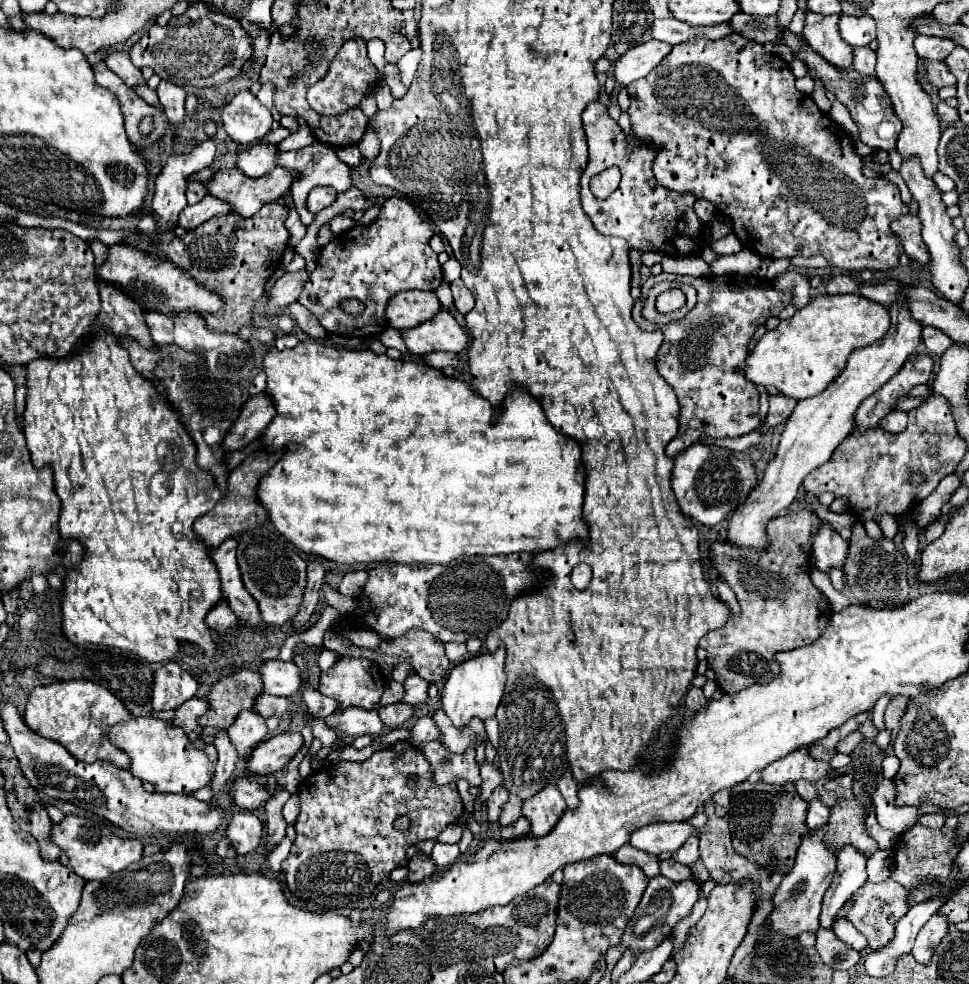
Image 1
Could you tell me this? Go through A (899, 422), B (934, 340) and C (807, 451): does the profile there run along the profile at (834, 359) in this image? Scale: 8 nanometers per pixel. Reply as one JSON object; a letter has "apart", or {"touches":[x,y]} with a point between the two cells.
{"A":"apart","B":"apart","C":{"touches":[849,355]}}

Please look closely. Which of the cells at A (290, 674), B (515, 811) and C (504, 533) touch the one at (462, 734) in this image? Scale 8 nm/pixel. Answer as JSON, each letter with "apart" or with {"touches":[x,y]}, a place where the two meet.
{"A":"apart","B":"apart","C":"apart"}

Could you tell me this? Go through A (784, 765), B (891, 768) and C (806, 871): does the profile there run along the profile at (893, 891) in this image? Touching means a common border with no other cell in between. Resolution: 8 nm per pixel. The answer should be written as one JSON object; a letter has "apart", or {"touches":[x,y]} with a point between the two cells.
{"A":"apart","B":"apart","C":"apart"}

